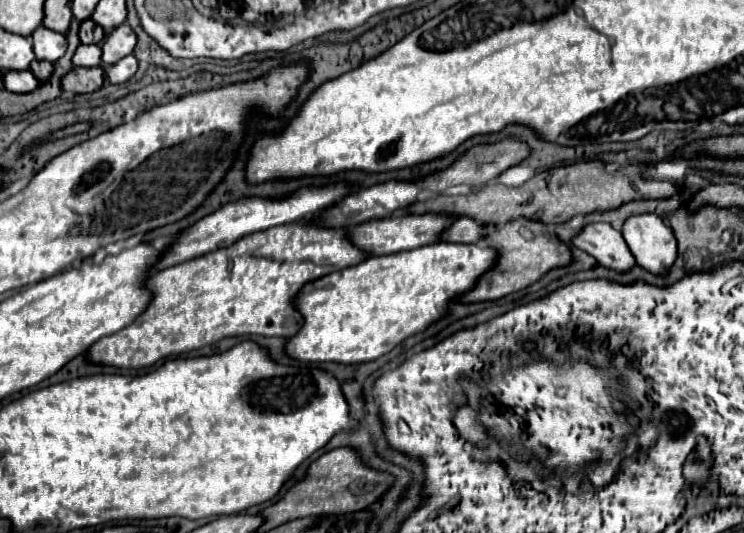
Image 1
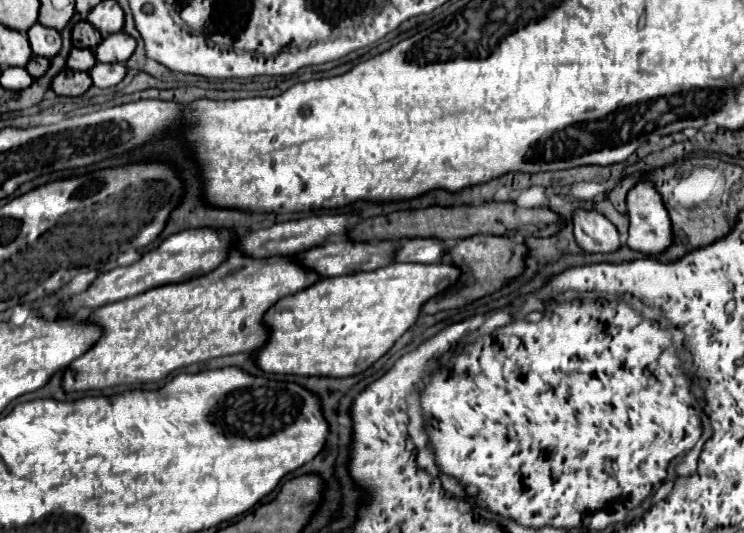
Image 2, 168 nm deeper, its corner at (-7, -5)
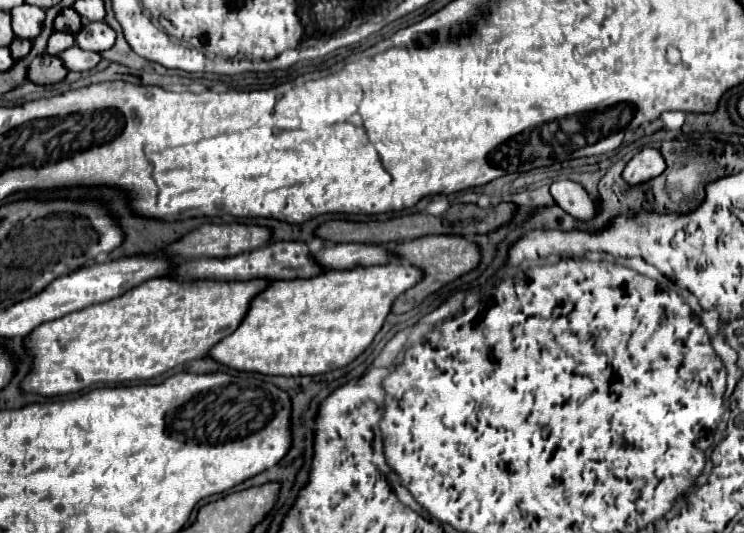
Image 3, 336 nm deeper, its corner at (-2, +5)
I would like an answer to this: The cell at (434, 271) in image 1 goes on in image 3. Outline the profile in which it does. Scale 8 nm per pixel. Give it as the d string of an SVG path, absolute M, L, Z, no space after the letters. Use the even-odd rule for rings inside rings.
M389 261L385 265L373 265L363 269L345 269L335 273L321 273L309 279L291 279L291 281L271 281L263 293L259 293L237 327L235 333L225 337L221 343L209 349L207 357L213 361L249 373L263 375L283 375L283 377L303 377L303 375L321 375L349 365L357 355L361 355L381 329L385 317L391 311L391 305L399 293L407 291L421 273L413 265L403 265Z

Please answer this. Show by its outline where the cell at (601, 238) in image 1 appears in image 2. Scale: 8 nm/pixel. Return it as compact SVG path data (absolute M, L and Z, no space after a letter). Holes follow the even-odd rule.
M596 211L574 213L574 237L586 253L614 253L622 247L618 229Z

